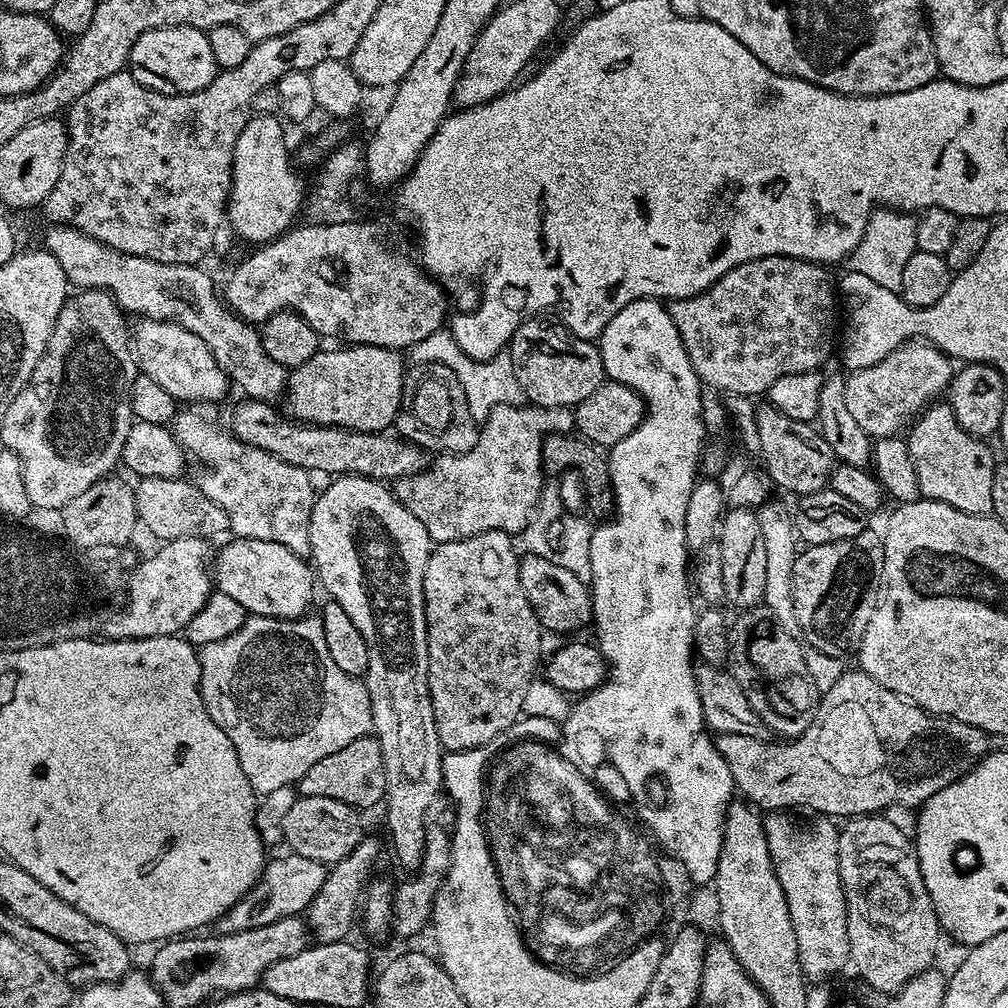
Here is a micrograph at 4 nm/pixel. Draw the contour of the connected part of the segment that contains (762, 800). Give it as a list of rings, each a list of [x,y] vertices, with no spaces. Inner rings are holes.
[[[845,670],[841,677],[838,678],[838,682],[835,682],[834,686],[830,688],[830,690],[826,690],[820,698],[820,704],[816,708],[816,713],[814,714],[814,718],[810,722],[810,726],[807,728],[807,730],[804,731],[803,734],[801,734],[798,737],[789,739],[787,742],[776,742],[780,744],[767,744],[766,741],[764,741],[764,738],[761,738],[760,736],[747,736],[746,734],[730,734],[729,732],[722,732],[719,733],[715,737],[716,741],[716,749],[720,751],[722,754],[722,758],[726,758],[726,766],[730,766],[730,774],[732,775],[732,782],[735,788],[735,791],[737,793],[740,792],[745,801],[747,803],[755,806],[757,809],[763,810],[765,813],[770,812],[779,812],[781,810],[792,810],[788,808],[796,808],[801,804],[804,808],[809,808],[810,811],[816,812],[812,814],[819,814],[821,817],[824,818],[837,818],[836,816],[844,816],[843,818],[851,818],[854,816],[870,816],[873,814],[880,814],[885,811],[886,808],[892,807],[895,804],[901,804],[904,807],[908,807],[910,809],[916,810],[919,809],[921,804],[925,804],[927,800],[931,798],[934,794],[938,794],[938,790],[942,790],[946,786],[950,786],[955,780],[958,778],[962,778],[964,775],[966,775],[967,772],[969,772],[978,761],[984,759],[985,756],[988,755],[990,751],[990,737],[987,732],[983,732],[982,730],[978,730],[974,726],[970,726],[966,722],[958,722],[954,718],[950,718],[949,716],[935,716],[932,712],[925,712],[923,708],[920,708],[917,706],[917,704],[911,703],[904,699],[902,696],[896,695],[896,693],[891,692],[890,690],[886,690],[886,686],[882,686],[879,682],[877,682],[874,678],[870,678],[868,675],[864,673],[863,670],[855,670],[856,672],[851,672],[851,670]]]

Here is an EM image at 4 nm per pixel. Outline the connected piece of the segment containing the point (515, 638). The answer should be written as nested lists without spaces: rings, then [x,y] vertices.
[[[486,530],[482,534],[474,534],[470,538],[436,544],[432,553],[428,555],[426,574],[424,575],[424,613],[426,614],[426,634],[428,635],[428,689],[430,690],[430,702],[434,710],[434,722],[438,730],[440,747],[445,753],[477,748],[496,739],[501,734],[507,733],[507,728],[516,719],[521,719],[522,702],[526,698],[526,690],[532,684],[538,672],[538,665],[541,663],[540,635],[542,635],[542,629],[540,620],[534,614],[525,592],[522,591],[522,582],[518,578],[520,556],[518,551],[516,552],[515,546],[512,545],[512,540],[513,537],[502,530]]]

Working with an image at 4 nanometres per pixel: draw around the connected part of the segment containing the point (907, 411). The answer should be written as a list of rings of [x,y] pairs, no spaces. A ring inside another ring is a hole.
[[[919,338],[905,340],[882,362],[855,369],[845,379],[846,406],[868,436],[894,436],[947,389],[953,375],[954,361],[941,348]]]

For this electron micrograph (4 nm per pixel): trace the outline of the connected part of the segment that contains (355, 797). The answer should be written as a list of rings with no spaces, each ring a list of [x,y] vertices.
[[[375,735],[354,738],[350,746],[342,746],[335,754],[314,762],[306,774],[298,782],[300,796],[317,796],[318,798],[334,798],[338,802],[346,802],[352,808],[365,810],[381,803],[386,790],[386,766],[382,762],[382,746]]]

